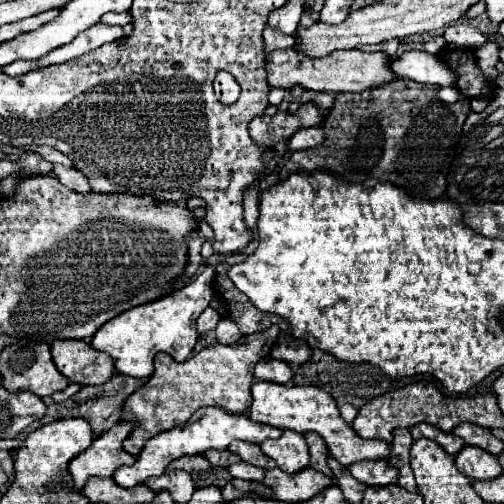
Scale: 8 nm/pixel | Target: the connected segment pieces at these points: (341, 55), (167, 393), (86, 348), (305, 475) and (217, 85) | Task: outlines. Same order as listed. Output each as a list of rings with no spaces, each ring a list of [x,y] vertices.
[[[296,49],[272,51],[266,61],[266,71],[268,71],[270,87],[292,89],[294,85],[298,85],[302,89],[312,89],[318,93],[346,93],[346,91],[348,93],[362,93],[364,89],[370,89],[372,85],[390,83],[394,79],[388,55],[364,53],[358,49],[334,51],[334,53],[320,57],[320,59],[312,59],[308,55],[302,55]]]
[[[250,339],[250,343],[222,345],[214,343],[200,353],[192,355],[184,363],[174,363],[166,353],[158,353],[154,359],[154,375],[144,387],[134,391],[126,403],[122,421],[134,423],[134,433],[124,441],[124,449],[130,455],[138,455],[148,439],[154,435],[184,425],[188,417],[200,407],[220,407],[230,413],[244,413],[252,405],[250,387],[254,383],[254,365],[264,359],[272,343],[266,339]]]
[[[54,341],[50,349],[58,371],[72,383],[100,385],[114,375],[114,363],[108,353],[92,349],[88,341]]]
[[[278,467],[272,471],[266,471],[266,479],[264,483],[274,491],[276,499],[286,501],[286,503],[300,503],[300,501],[308,501],[314,495],[322,493],[322,489],[328,489],[330,485],[334,485],[332,479],[328,479],[326,475],[318,473],[316,469],[308,467],[302,469],[300,473],[288,475],[282,473]]]
[[[220,71],[214,81],[214,91],[220,103],[234,103],[240,95],[241,88],[234,77],[230,77],[230,73]]]

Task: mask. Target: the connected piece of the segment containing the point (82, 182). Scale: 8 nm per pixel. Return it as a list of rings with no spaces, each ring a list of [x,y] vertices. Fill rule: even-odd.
[[[54,165],[54,177],[64,185],[64,187],[68,187],[68,189],[72,189],[72,191],[78,191],[78,193],[88,193],[90,191],[90,185],[86,183],[86,179],[84,179],[84,175],[78,171],[78,169],[68,169],[68,167],[64,167],[64,165]]]

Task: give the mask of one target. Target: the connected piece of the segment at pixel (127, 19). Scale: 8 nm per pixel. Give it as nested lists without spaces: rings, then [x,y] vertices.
[[[106,13],[102,17],[102,23],[108,23],[108,25],[128,25],[128,23],[132,23],[132,17],[130,17],[130,13]]]

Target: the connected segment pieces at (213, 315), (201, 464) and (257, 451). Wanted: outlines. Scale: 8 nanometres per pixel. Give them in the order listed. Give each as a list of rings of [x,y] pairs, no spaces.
[[[208,307],[208,309],[204,309],[202,311],[202,315],[198,317],[198,333],[206,333],[206,331],[210,331],[210,329],[214,329],[216,325],[218,325],[218,321],[220,321],[220,315],[218,315],[218,311],[214,311],[212,307]]]
[[[192,455],[192,457],[180,457],[180,459],[176,459],[174,463],[170,463],[168,469],[170,469],[170,471],[174,471],[174,469],[184,469],[184,471],[188,471],[188,473],[194,473],[194,471],[210,471],[210,463],[208,463],[208,459],[202,457],[202,455]]]
[[[234,441],[228,451],[240,455],[242,461],[250,463],[250,465],[256,465],[256,467],[262,467],[262,469],[272,469],[274,467],[274,461],[270,457],[266,457],[262,453],[262,449],[254,443],[244,443],[244,441]]]

